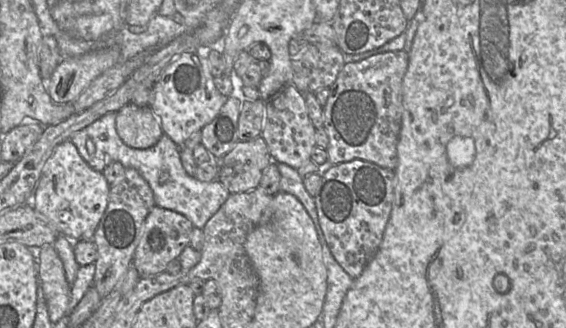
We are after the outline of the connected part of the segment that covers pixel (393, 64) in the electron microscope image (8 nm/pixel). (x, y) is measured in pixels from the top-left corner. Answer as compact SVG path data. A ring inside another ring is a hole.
M403 50L390 51L343 66L323 107L323 128L329 140L326 152L330 164L361 159L386 169L396 169L403 113L402 87L408 55Z

